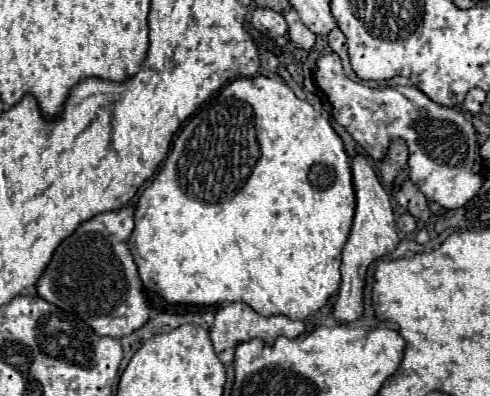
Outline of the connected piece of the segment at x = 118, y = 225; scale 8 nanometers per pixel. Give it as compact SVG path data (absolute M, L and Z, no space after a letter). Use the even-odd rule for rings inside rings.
M122 207L82 223L74 235L60 243L36 285L42 299L78 315L96 331L96 335L120 339L150 321L150 303L128 249L128 239L134 229L134 211L136 207Z

